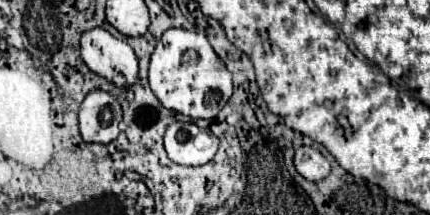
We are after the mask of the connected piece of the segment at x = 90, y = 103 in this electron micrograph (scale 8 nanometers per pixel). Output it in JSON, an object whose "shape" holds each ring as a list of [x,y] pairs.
{"shape":[[[92,90],[80,104],[80,134],[86,142],[108,144],[118,136],[122,108],[116,96],[106,90]]]}

